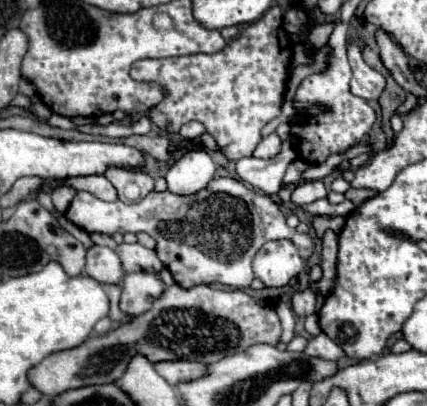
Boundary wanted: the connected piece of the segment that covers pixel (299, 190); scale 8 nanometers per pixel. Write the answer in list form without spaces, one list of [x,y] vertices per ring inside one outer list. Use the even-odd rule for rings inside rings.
[[[302,181],[292,191],[292,201],[296,205],[308,205],[322,197],[326,197],[326,195],[324,195],[324,185],[320,181]]]

